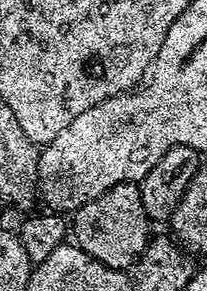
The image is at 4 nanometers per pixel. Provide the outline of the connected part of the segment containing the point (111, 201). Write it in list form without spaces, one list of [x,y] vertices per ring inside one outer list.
[[[136,182],[119,184],[106,190],[106,194],[98,194],[94,202],[86,202],[86,206],[77,208],[70,216],[70,236],[76,247],[108,268],[121,270],[131,269],[148,245],[148,227],[150,221],[142,206],[139,183]]]

